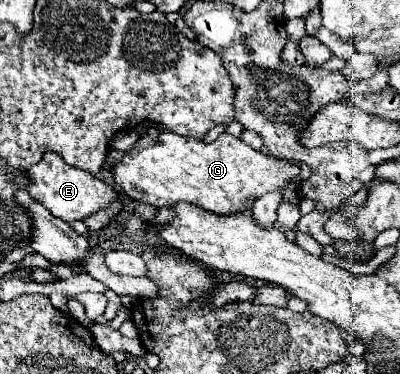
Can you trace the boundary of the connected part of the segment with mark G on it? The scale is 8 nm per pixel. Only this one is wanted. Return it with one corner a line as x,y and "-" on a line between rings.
157,127
147,129
113,167
113,181
135,201
153,207
173,207
187,201
217,215
241,213
249,199
277,189
283,191
289,179
297,175
299,167
295,163
263,155
229,133
221,133
213,143
203,143
167,129
157,131

